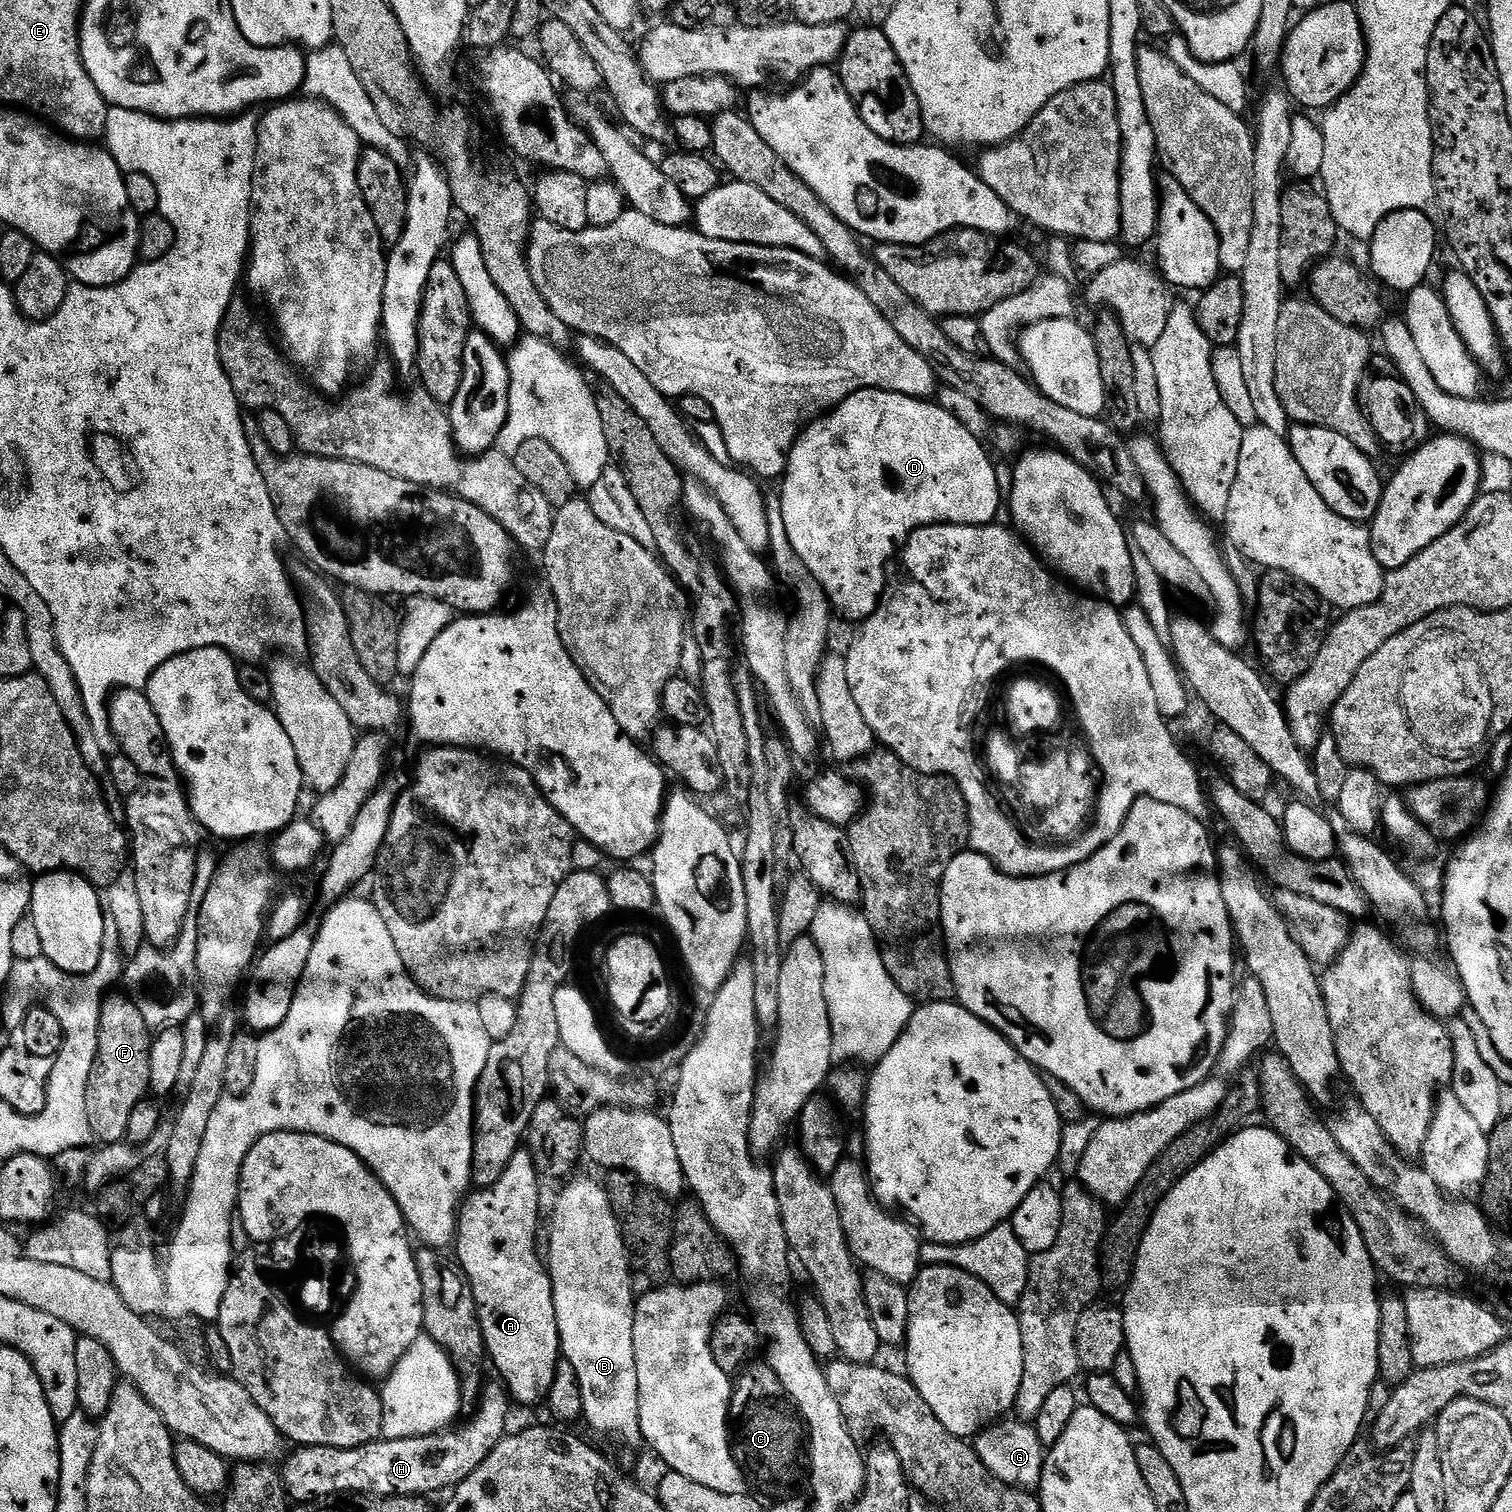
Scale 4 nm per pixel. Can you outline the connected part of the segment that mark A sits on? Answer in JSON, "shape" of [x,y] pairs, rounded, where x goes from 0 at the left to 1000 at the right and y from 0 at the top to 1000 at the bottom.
{"shape":[[[349,761],[341,762],[332,779],[329,779],[327,784],[315,786],[306,794],[302,808],[300,826],[304,841],[315,860],[320,891],[324,897],[324,902],[325,899],[329,909],[331,910],[329,911],[341,928],[342,926],[344,929],[359,929],[362,925],[362,920],[366,914],[366,906],[372,895],[366,869],[365,845],[362,843],[358,829],[357,831],[354,829],[354,814],[357,812],[357,782],[358,778],[353,771],[351,763]]]}

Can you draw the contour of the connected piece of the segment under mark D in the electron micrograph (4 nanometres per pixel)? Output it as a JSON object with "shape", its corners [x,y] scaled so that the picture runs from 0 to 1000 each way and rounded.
{"shape":[[[571,257],[564,262],[560,262],[550,272],[546,272],[544,275],[538,278],[529,286],[521,301],[521,308],[517,315],[519,321],[515,323],[517,332],[517,343],[520,345],[520,353],[522,353],[522,361],[525,361],[525,364],[528,364],[528,369],[530,369],[531,378],[535,378],[534,380],[544,390],[552,407],[554,405],[561,410],[569,411],[579,402],[586,390],[585,375],[589,370],[591,372],[591,368],[601,359],[601,354],[604,350],[611,349],[613,347],[649,347],[657,346],[659,343],[659,341],[661,339],[661,317],[659,315],[659,310],[656,308],[653,298],[648,294],[650,294],[649,289],[642,287],[642,284],[639,284],[639,282],[636,282],[636,279],[634,279],[634,276],[622,269],[621,267],[614,263],[587,259],[583,257]]]}

